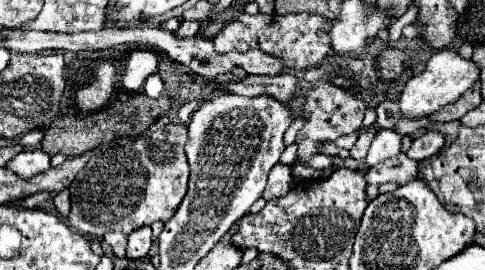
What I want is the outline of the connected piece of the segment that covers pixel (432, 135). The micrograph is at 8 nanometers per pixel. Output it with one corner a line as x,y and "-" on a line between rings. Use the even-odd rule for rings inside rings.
427,131
425,135
413,141
413,145
407,151
407,157
413,161
425,161
433,157
443,147
443,143
445,143
445,137
439,131

